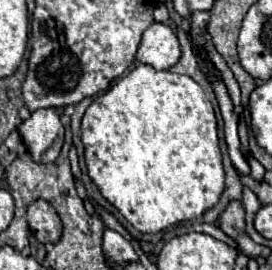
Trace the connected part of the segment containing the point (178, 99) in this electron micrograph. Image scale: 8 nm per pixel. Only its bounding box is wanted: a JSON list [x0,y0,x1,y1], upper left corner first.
[82,65,224,233]

